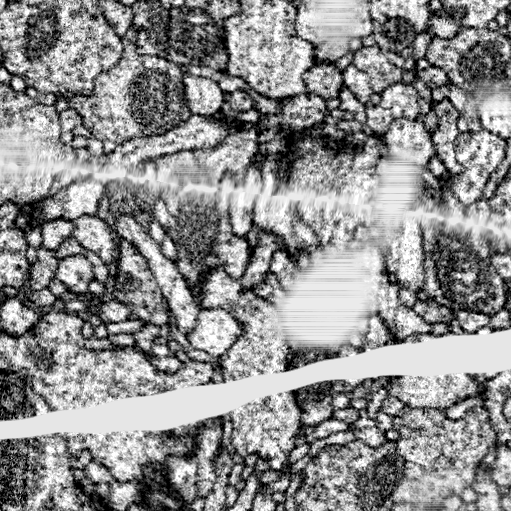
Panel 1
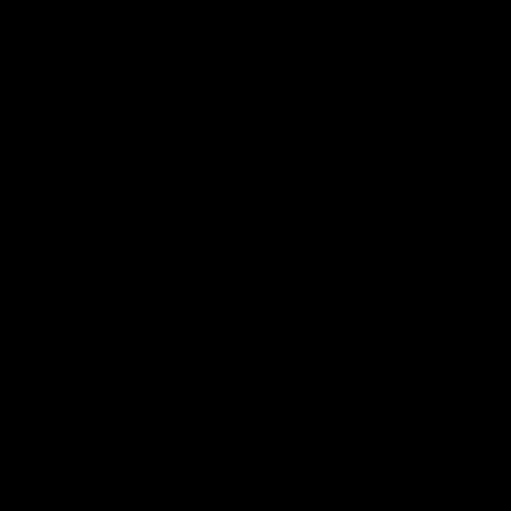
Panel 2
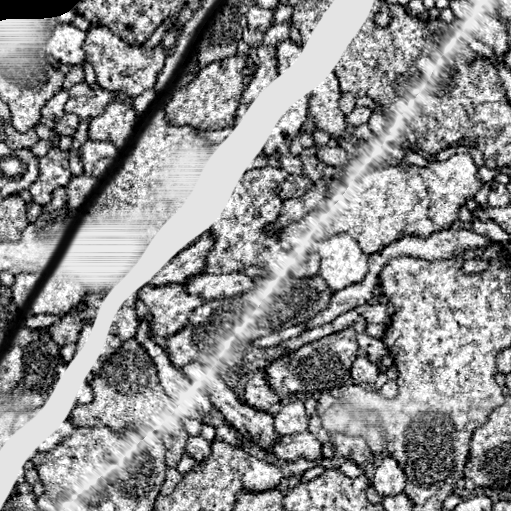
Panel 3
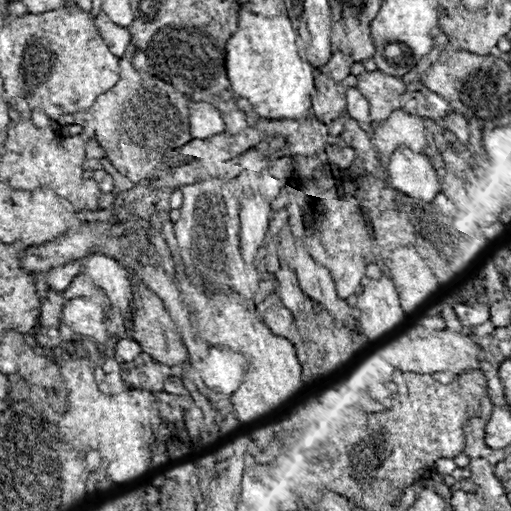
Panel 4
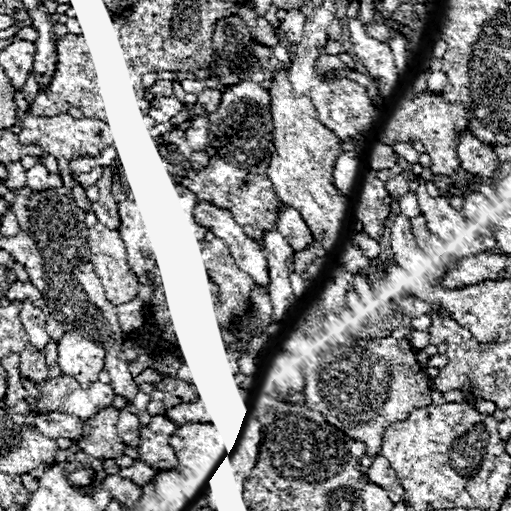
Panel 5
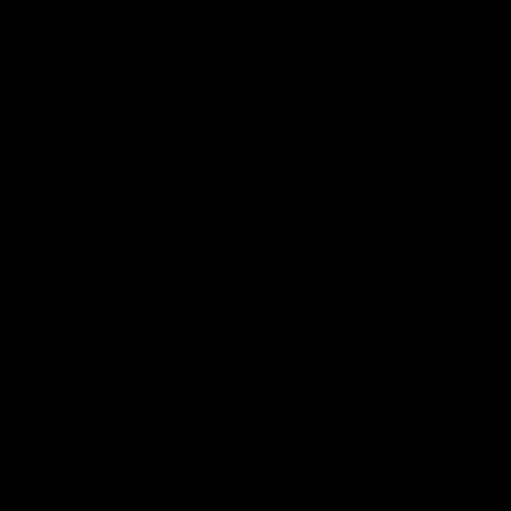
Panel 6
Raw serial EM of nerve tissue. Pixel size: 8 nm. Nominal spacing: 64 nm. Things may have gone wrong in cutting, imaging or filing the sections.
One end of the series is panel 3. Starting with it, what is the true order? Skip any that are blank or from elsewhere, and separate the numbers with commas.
3, 1, 4, 5

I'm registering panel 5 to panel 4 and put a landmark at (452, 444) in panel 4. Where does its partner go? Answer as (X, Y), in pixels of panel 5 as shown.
(66, 46)

